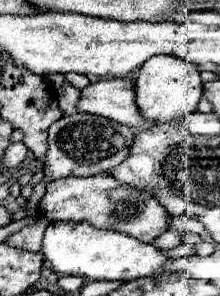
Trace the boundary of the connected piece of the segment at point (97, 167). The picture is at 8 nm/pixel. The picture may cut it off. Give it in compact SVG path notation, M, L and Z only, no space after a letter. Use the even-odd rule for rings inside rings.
M73 113L65 115L49 127L47 139L47 155L45 155L45 177L33 187L33 193L28 199L31 211L28 217L36 218L38 204L45 194L45 186L49 181L61 177L89 177L105 173L111 167L117 167L123 159L127 159L127 151L133 143L133 129L127 125L119 125L105 117L95 117L89 113Z

